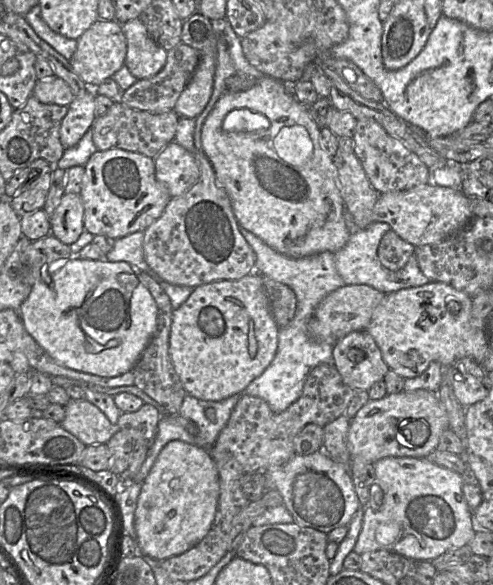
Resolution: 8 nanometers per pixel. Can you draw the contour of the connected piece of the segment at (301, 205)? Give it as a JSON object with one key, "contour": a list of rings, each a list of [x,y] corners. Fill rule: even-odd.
{"contour":[[[262,76],[246,91],[223,93],[204,121],[201,130],[203,153],[210,161],[217,182],[227,193],[233,214],[240,227],[253,233],[277,252],[291,257],[302,258],[321,252],[335,253],[348,241],[351,228],[344,215],[345,205],[337,181],[337,169],[333,157],[322,148],[321,128],[314,122],[307,111],[307,106],[300,103],[293,95],[289,85],[284,82]],[[234,109],[249,109],[266,116],[270,127],[266,130],[228,132],[222,124],[226,115]],[[303,126],[313,142],[312,156],[300,166],[293,166],[282,160],[276,153],[274,138],[284,127]]]}

